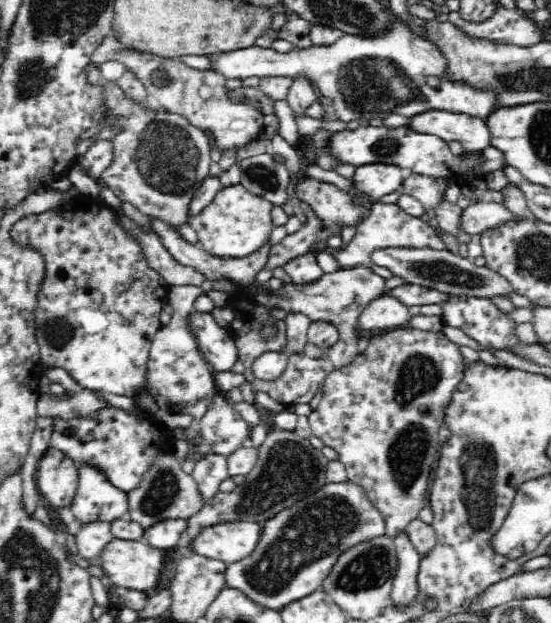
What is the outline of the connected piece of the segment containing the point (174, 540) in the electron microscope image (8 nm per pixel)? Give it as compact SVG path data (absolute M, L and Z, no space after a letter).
M161 520L144 530L144 542L162 551L177 548L183 542L185 529L187 520Z

